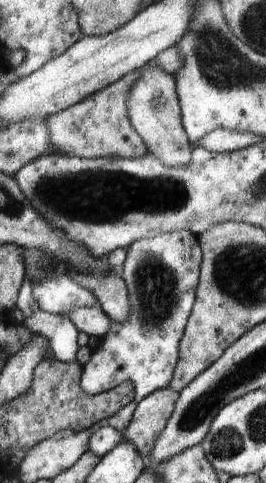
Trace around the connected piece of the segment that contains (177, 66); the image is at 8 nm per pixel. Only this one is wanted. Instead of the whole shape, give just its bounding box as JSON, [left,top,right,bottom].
[48,46,185,159]

